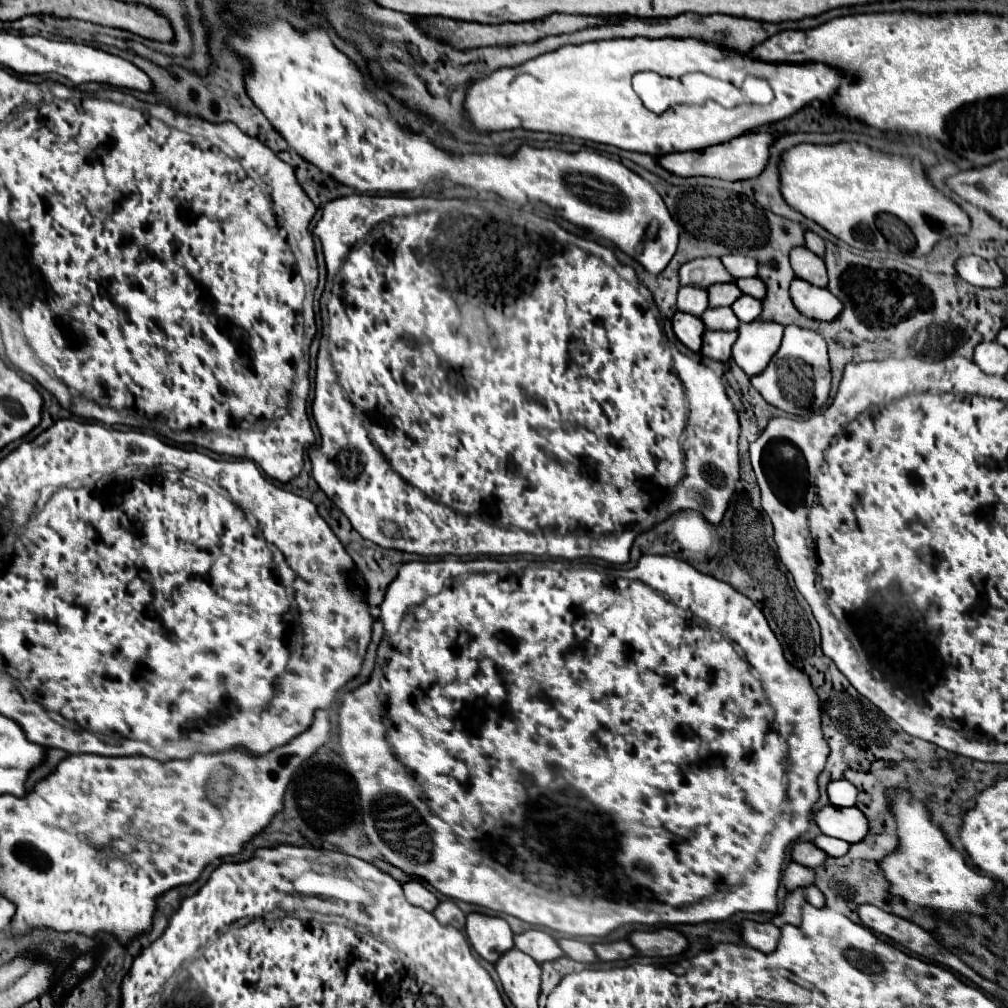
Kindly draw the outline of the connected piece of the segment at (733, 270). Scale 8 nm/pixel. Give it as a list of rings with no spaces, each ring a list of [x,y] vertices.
[[[737,255],[737,257],[721,257],[725,269],[735,277],[757,277],[757,261],[751,259],[751,257],[745,257],[745,255]]]

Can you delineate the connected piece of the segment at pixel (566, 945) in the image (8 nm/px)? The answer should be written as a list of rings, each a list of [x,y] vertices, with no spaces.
[[[561,939],[559,945],[567,953],[567,957],[571,957],[575,961],[581,961],[581,963],[597,963],[599,961],[599,957],[595,957],[593,947],[589,943],[583,943],[577,939]]]

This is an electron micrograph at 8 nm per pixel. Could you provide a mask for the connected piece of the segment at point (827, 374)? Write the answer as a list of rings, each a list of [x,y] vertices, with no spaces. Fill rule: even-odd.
[[[787,325],[783,343],[779,351],[769,361],[767,369],[751,377],[751,385],[763,395],[763,399],[787,413],[809,417],[817,413],[829,397],[831,389],[831,369],[827,357],[827,343],[823,337],[811,329],[801,329],[797,325]]]

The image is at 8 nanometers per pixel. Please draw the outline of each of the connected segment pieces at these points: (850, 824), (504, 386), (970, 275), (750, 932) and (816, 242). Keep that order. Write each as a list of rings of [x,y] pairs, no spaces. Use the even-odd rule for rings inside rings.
[[[833,805],[823,807],[815,813],[815,821],[823,835],[843,839],[847,843],[859,843],[867,835],[867,817],[857,807],[839,809]]]
[[[353,193],[347,197],[339,197],[325,205],[323,217],[315,225],[313,233],[319,237],[323,245],[323,255],[327,263],[325,292],[330,294],[330,298],[328,302],[320,299],[320,308],[325,310],[328,316],[327,334],[333,365],[329,361],[327,349],[321,347],[317,357],[317,369],[315,369],[315,399],[313,399],[313,419],[317,423],[321,443],[309,449],[309,459],[313,467],[313,479],[317,481],[321,491],[349,517],[351,525],[359,531],[359,535],[363,535],[363,539],[373,541],[379,547],[399,549],[425,557],[441,557],[441,555],[499,557],[499,555],[529,553],[529,555],[553,557],[553,559],[597,557],[609,563],[623,565],[629,561],[629,549],[639,533],[637,529],[641,529],[641,533],[649,531],[651,527],[665,521],[675,511],[697,511],[711,525],[717,525],[723,519],[723,513],[727,511],[739,481],[739,449],[737,449],[739,419],[735,415],[735,407],[727,399],[721,379],[707,365],[689,359],[678,350],[669,350],[677,347],[675,343],[667,342],[652,294],[645,287],[641,287],[635,270],[631,266],[620,263],[612,250],[586,236],[565,231],[554,220],[541,219],[527,211],[515,211],[497,201],[438,199],[432,195],[373,197],[373,195]],[[451,275],[467,275],[467,283],[465,279],[453,281]],[[685,425],[687,425],[687,439],[683,443],[685,449],[685,457],[683,457],[679,439],[681,433],[685,431]]]
[[[969,255],[957,261],[957,275],[975,287],[1001,287],[1005,277],[995,261]]]
[[[755,921],[743,923],[745,945],[759,949],[761,953],[773,953],[779,943],[779,935],[781,935],[781,931],[773,923],[755,923]]]
[[[811,231],[805,233],[805,245],[807,245],[815,255],[819,255],[819,257],[825,255],[825,243],[823,243],[823,239],[821,239],[819,235],[811,233]]]

